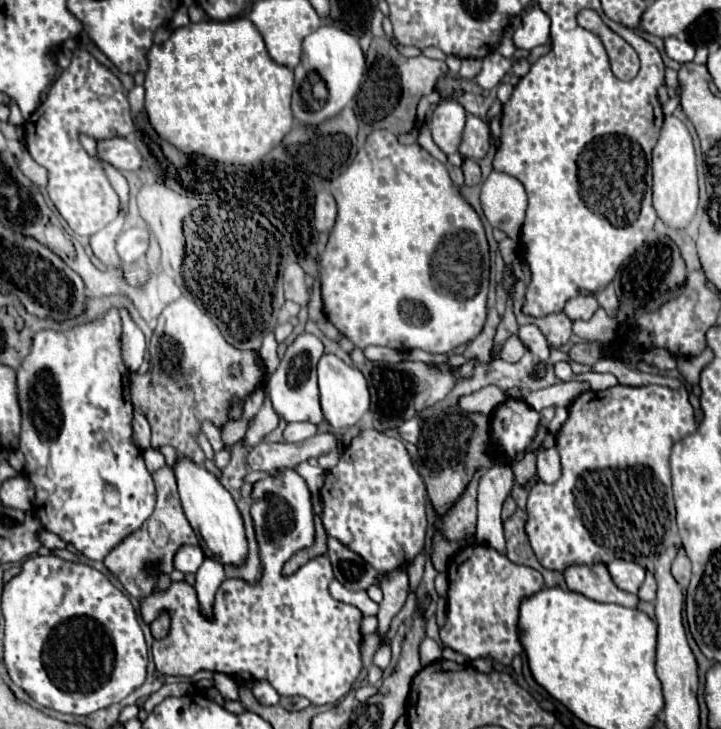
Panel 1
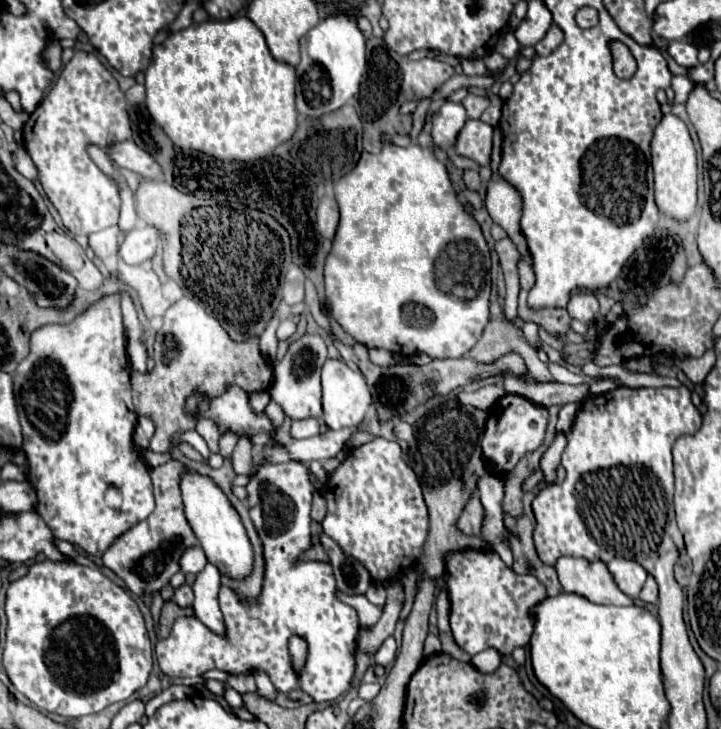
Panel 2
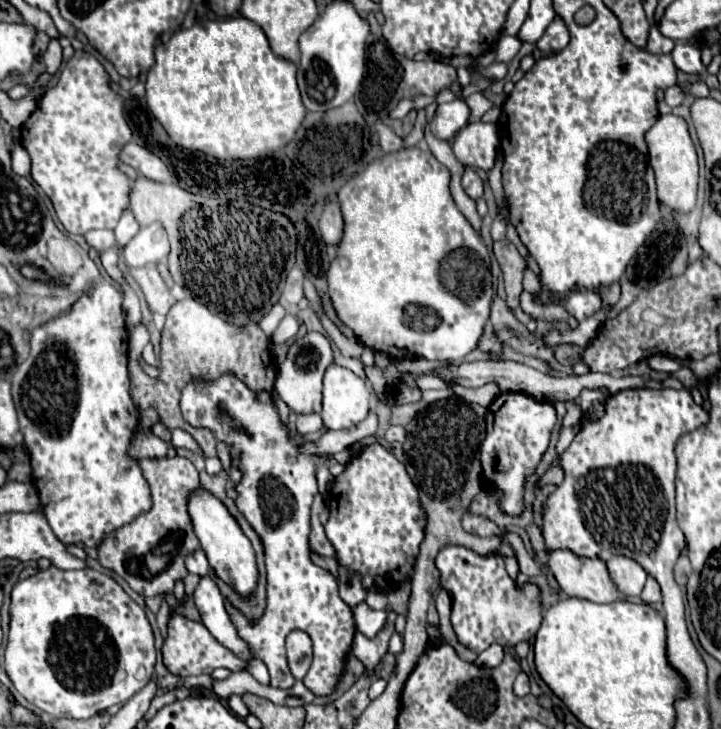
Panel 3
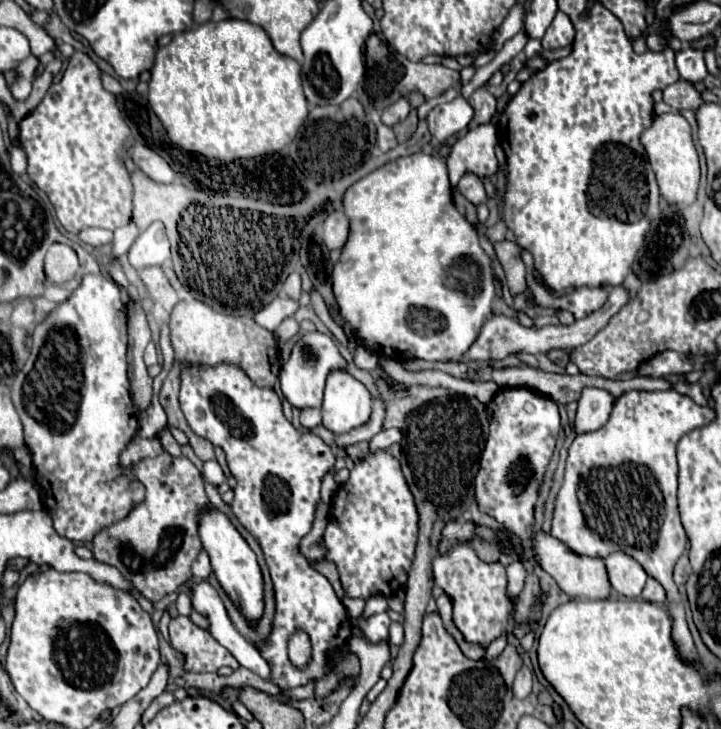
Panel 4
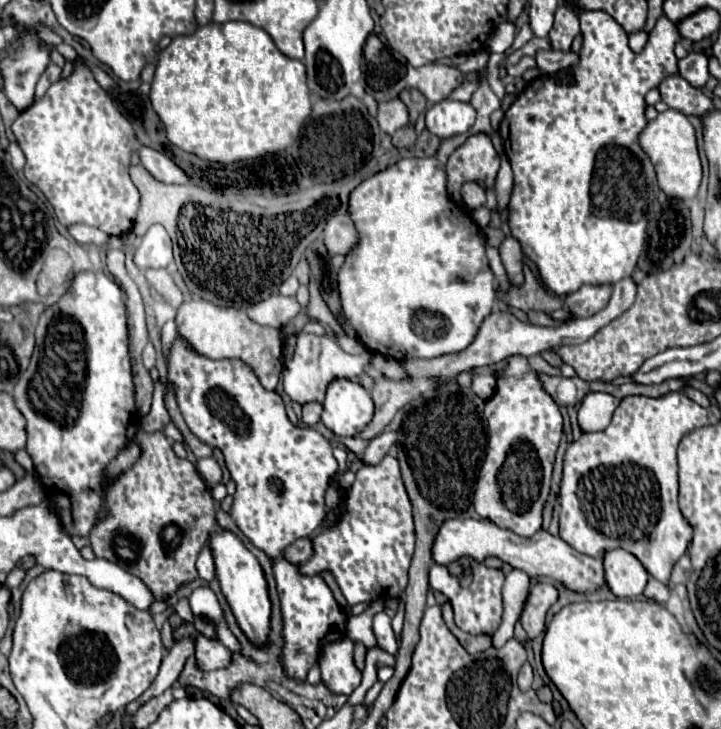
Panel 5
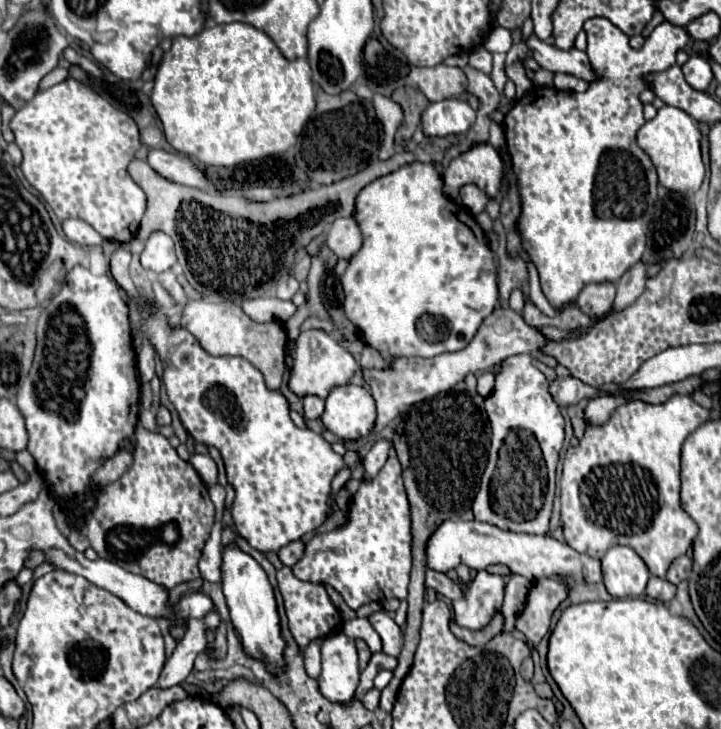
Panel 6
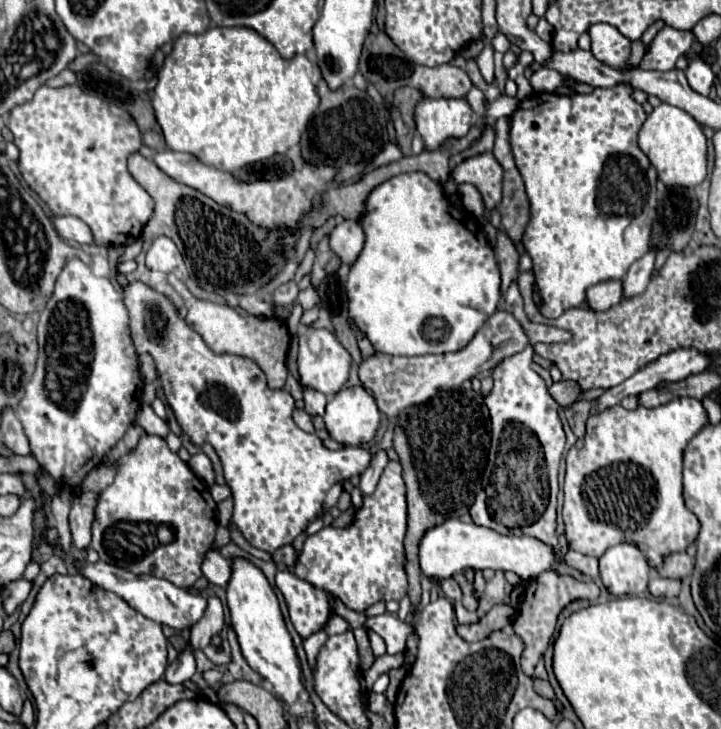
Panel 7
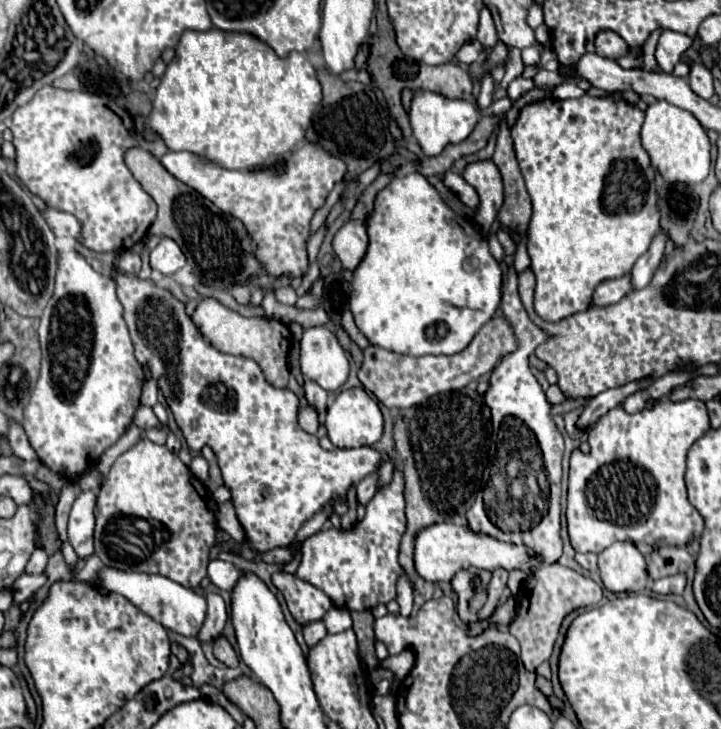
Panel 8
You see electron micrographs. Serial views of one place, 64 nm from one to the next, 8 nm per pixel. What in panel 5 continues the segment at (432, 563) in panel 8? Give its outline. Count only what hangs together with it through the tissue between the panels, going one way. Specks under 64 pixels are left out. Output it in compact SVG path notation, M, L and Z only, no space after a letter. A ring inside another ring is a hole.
M446 520L436 536L432 558L436 564L450 564L462 556L470 556L478 562L482 562L486 556L498 556L500 560L508 562L512 568L522 568L528 576L550 576L564 584L564 588L578 592L578 594L590 594L604 586L604 568L602 560L586 556L570 548L562 538L548 534L546 530L538 530L532 538L516 536L510 530L498 528L494 522L486 520Z

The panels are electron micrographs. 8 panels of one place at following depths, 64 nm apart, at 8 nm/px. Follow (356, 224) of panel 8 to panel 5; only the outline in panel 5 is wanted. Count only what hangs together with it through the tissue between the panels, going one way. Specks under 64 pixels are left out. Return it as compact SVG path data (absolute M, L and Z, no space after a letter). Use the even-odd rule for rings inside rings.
M336 214L324 228L324 244L330 254L346 254L358 244L358 232L348 214Z

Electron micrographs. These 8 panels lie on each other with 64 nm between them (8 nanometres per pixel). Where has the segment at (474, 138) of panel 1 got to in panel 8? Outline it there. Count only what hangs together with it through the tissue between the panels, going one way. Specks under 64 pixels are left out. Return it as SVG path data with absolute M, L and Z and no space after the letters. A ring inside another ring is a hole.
M478 160L478 162L470 162L464 168L462 178L470 186L474 186L480 196L480 208L478 208L476 222L484 232L488 232L504 202L500 170L496 168L496 164L492 160Z

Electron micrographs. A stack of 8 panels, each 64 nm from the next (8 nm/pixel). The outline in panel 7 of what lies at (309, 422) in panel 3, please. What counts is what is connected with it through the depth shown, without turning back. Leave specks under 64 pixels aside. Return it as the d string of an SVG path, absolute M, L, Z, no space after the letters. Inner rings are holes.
M304 390L304 404L306 404L306 412L310 416L322 416L324 408L326 408L326 396L322 396L322 392L314 392L314 390Z

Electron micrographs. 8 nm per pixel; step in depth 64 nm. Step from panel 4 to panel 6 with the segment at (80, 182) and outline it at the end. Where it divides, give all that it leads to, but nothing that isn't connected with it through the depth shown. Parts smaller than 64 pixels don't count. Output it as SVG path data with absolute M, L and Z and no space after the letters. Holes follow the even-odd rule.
M66 78L64 82L38 92L30 104L16 112L10 126L16 136L16 144L24 154L24 162L20 166L24 178L42 194L42 198L52 206L60 220L80 218L98 230L104 238L116 242L128 242L134 238L134 232L138 230L146 210L146 194L142 188L138 188L126 170L134 158L134 152L142 146L138 126L128 114L116 110L88 84Z

